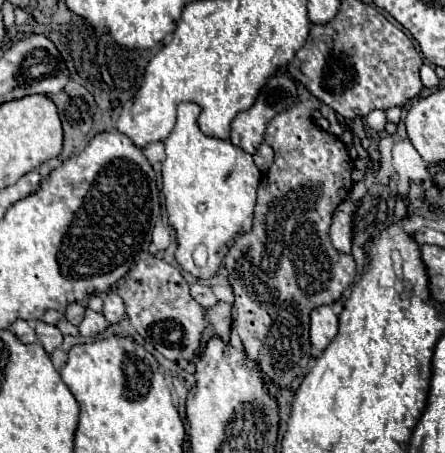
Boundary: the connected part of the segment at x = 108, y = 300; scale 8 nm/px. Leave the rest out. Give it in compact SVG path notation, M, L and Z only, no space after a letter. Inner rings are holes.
M116 291L104 295L104 317L108 323L118 323L126 315L126 307Z

